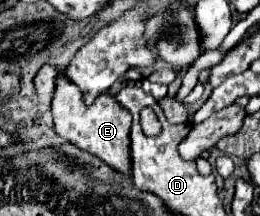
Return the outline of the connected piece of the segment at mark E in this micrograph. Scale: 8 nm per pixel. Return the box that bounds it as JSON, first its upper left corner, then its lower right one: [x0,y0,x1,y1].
[52,70,132,176]

